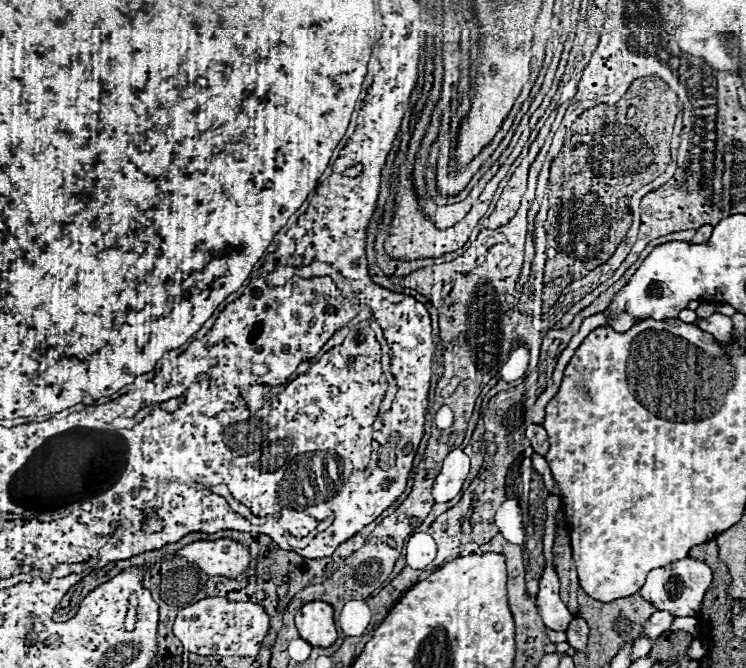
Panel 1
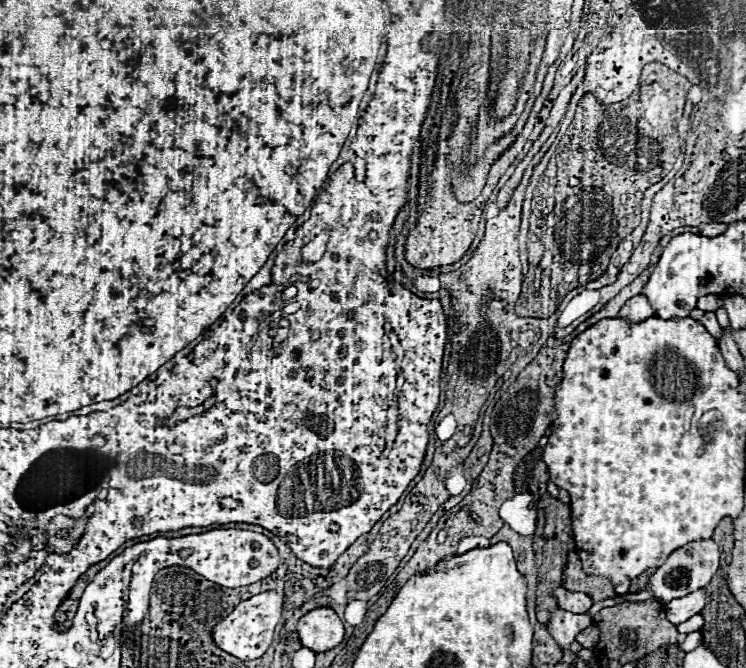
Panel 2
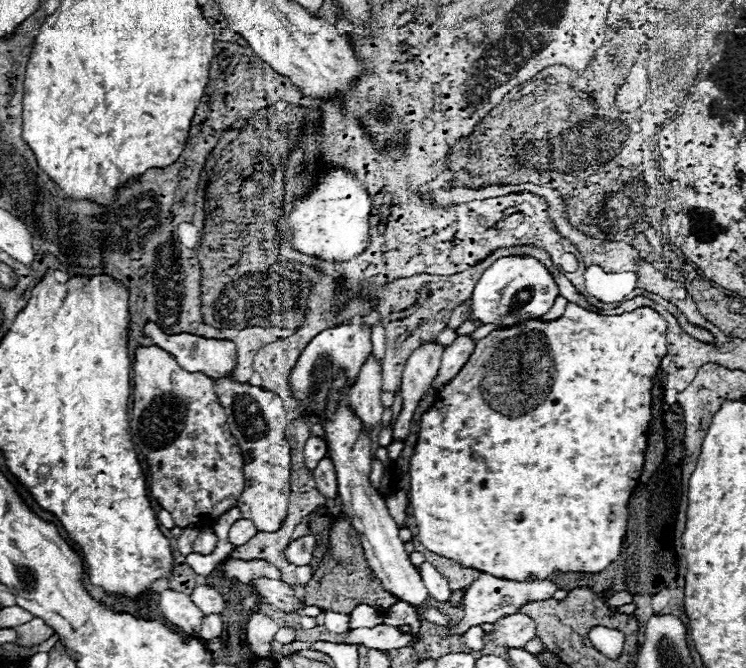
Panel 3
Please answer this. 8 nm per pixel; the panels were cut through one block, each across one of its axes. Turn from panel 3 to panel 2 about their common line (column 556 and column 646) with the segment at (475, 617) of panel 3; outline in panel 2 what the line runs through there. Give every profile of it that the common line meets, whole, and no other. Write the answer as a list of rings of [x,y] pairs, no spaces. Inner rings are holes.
[[[712,538],[688,542],[688,546],[682,546],[680,550],[674,550],[668,556],[668,560],[650,578],[646,590],[652,590],[656,598],[660,598],[662,602],[670,602],[672,598],[682,598],[684,594],[690,594],[696,588],[708,586],[710,578],[716,574],[718,568],[720,568],[720,546]]]

